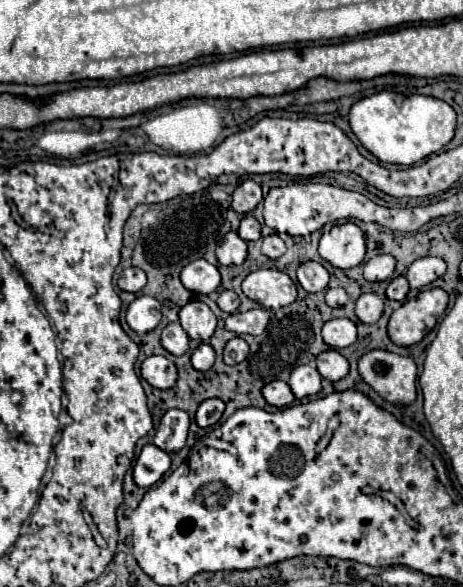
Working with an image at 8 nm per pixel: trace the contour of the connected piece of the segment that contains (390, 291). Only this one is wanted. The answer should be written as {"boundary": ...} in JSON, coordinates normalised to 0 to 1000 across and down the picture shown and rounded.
{"boundary":[[[857,470],[840,487],[836,487],[836,508],[840,511],[875,511],[883,497],[883,484],[875,470]]]}

